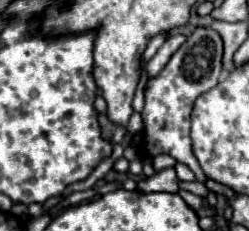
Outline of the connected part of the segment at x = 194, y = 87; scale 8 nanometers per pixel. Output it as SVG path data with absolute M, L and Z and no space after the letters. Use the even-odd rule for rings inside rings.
M198 27L188 39L186 43L172 55L172 59L168 61L168 65L164 67L162 75L156 79L150 79L146 85L146 105L142 111L142 119L144 119L144 139L146 139L146 149L148 153L168 153L172 155L178 163L188 165L194 173L198 181L206 181L206 175L202 173L194 153L192 153L192 141L190 141L190 113L194 107L194 101L210 91L220 77L222 71L222 39L214 29L204 29ZM156 129L160 129L160 137L156 137L156 143L150 147L150 133Z

